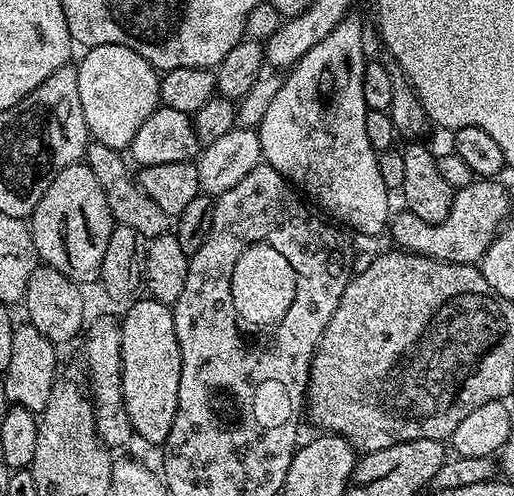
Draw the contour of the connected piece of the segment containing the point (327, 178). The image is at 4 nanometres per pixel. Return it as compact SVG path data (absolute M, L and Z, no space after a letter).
M353 16L342 18L340 24L336 24L336 28L332 28L332 32L328 36L324 36L324 40L320 40L320 44L313 46L300 61L294 63L292 69L285 75L280 92L276 92L272 104L268 104L268 112L264 112L264 120L256 129L258 131L258 139L260 140L260 148L262 149L262 157L265 165L276 168L276 172L280 172L287 182L297 187L319 211L327 210L327 212L322 212L329 215L331 219L339 218L339 220L334 220L341 223L343 227L345 227L344 225L351 226L352 229L359 230L362 234L378 234L381 230L383 233L387 229L392 217L392 209L390 210L390 198L392 198L392 194L391 191L386 189L384 179L380 177L378 155L372 148L372 144L368 144L368 131L364 129L364 120L366 119L367 112L366 105L364 104L364 68L366 67L367 61L366 46L362 43L361 20L353 18Z

